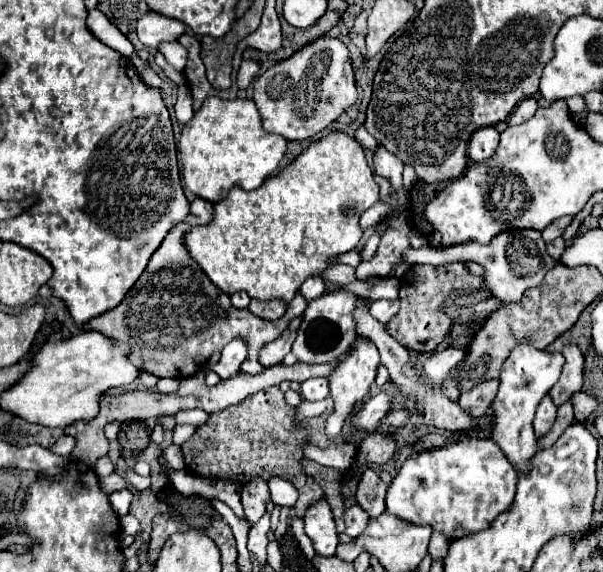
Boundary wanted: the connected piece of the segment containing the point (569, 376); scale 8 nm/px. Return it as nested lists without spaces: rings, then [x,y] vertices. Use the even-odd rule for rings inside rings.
[[[565,345],[563,357],[565,357],[565,365],[563,365],[561,377],[549,391],[549,397],[553,399],[553,403],[557,407],[561,403],[569,401],[571,395],[575,395],[583,385],[583,363],[585,363],[585,359],[583,359],[583,353],[579,351],[579,347],[577,345]]]

